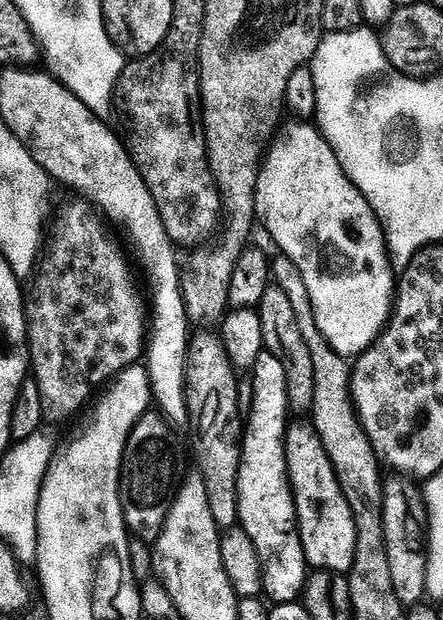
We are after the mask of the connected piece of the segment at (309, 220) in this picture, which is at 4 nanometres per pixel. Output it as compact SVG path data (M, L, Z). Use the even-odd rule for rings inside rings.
M294 122L291 126L281 127L266 151L259 172L255 208L257 217L262 222L266 221L271 240L282 249L279 251L300 268L300 276L304 276L304 284L312 300L316 324L324 340L328 340L331 348L342 358L357 359L382 335L390 321L396 297L396 270L386 248L386 231L382 229L376 212L356 184L352 184L336 152L322 137L317 125L305 126L302 122Z

